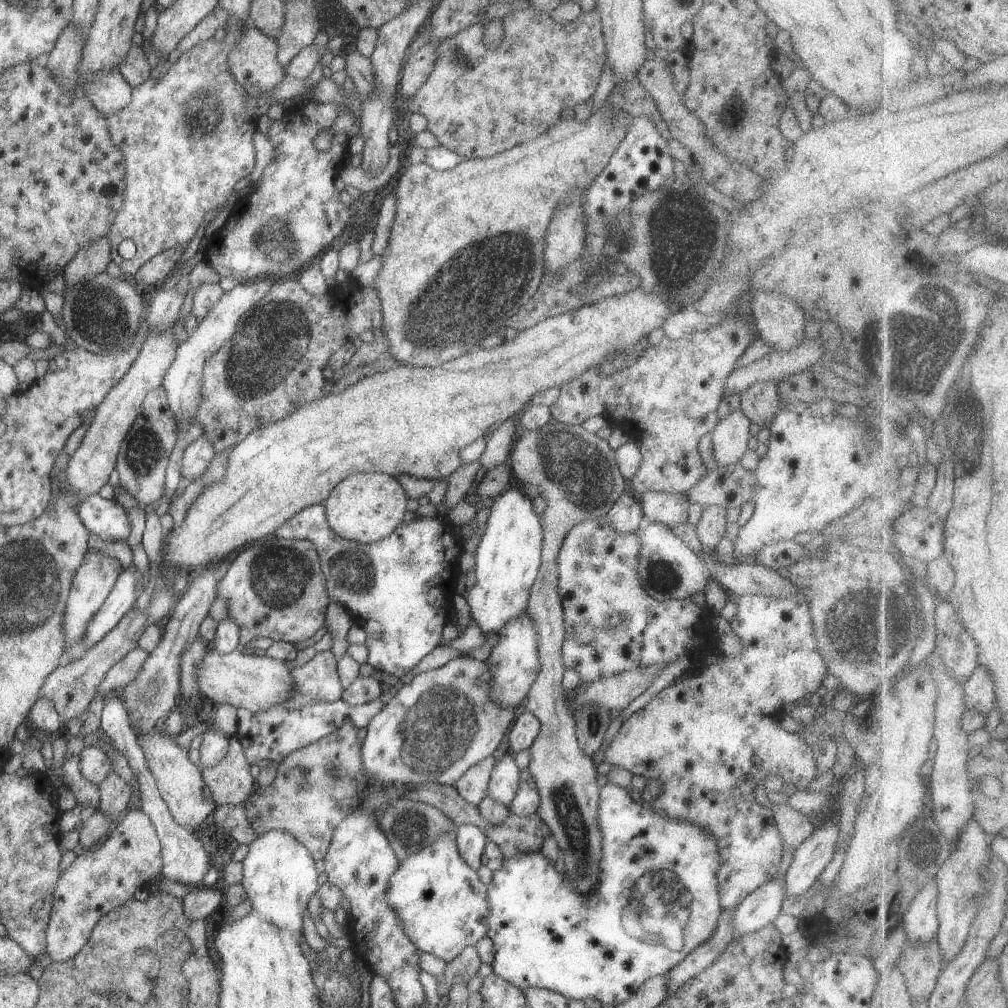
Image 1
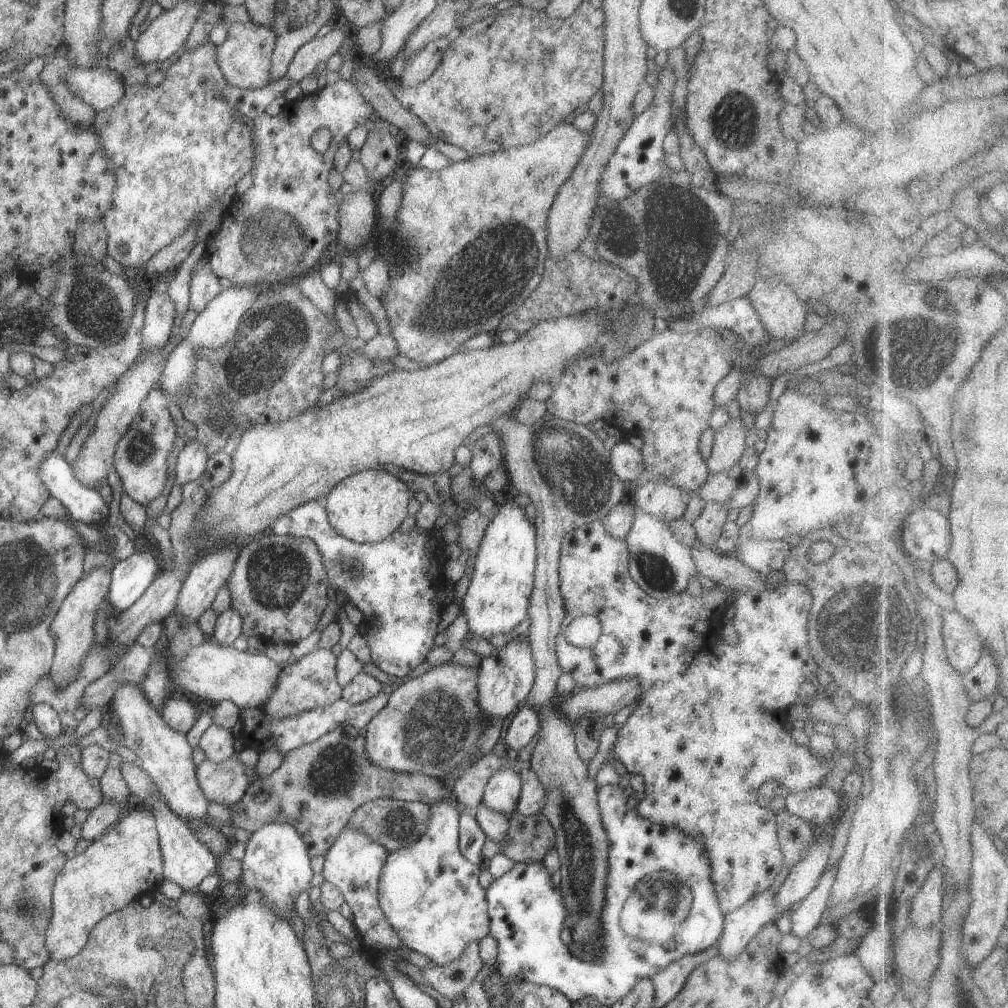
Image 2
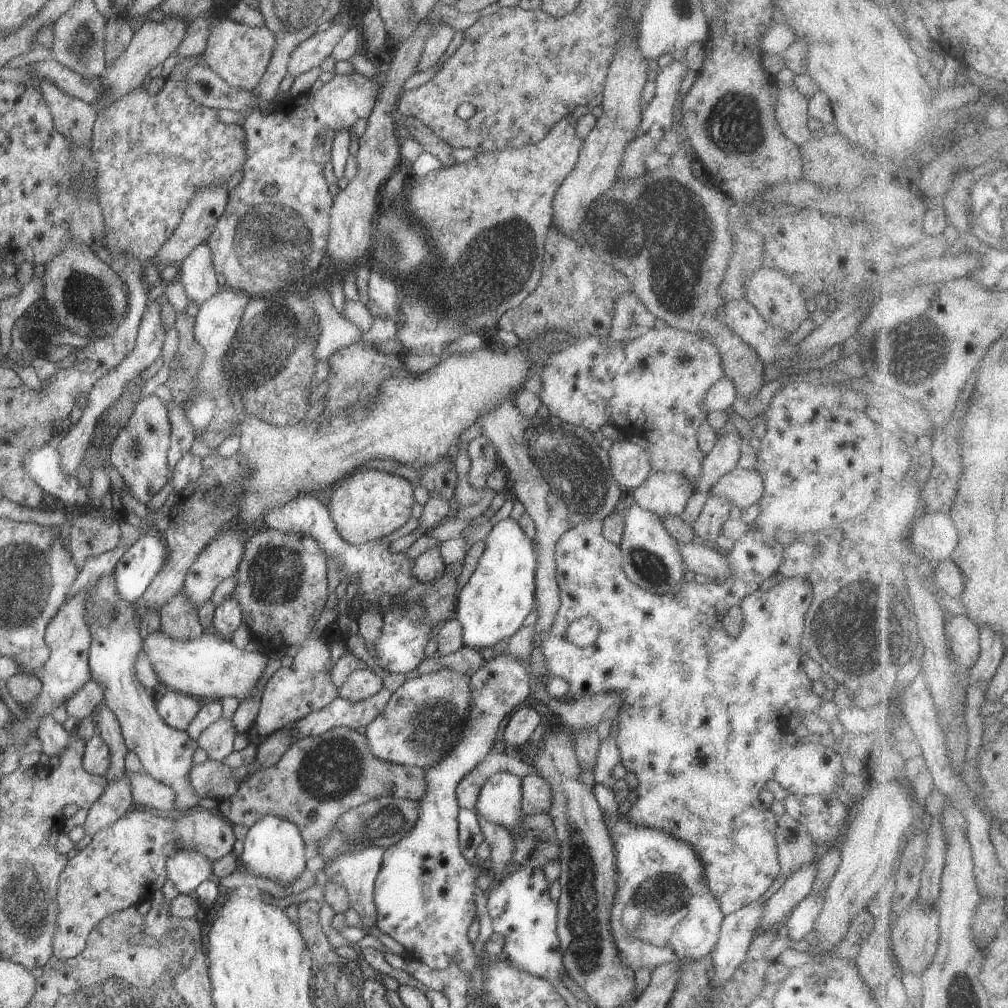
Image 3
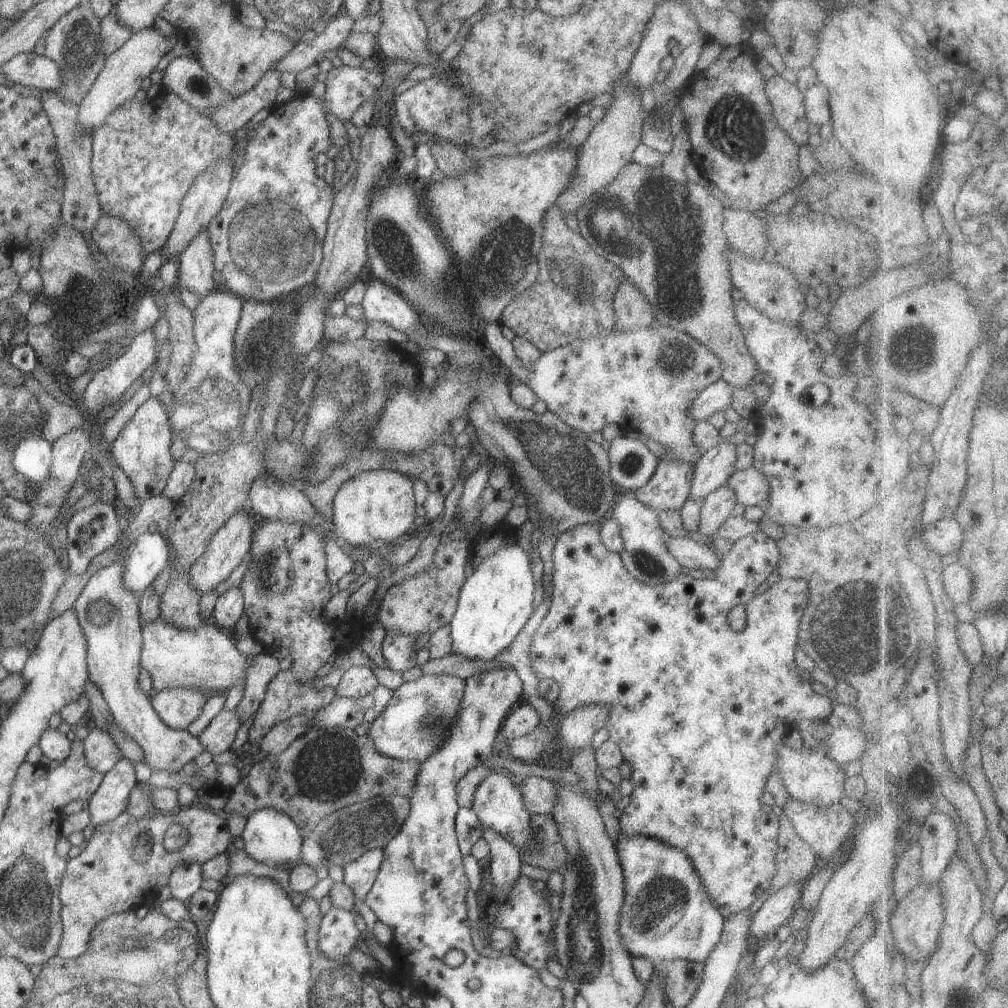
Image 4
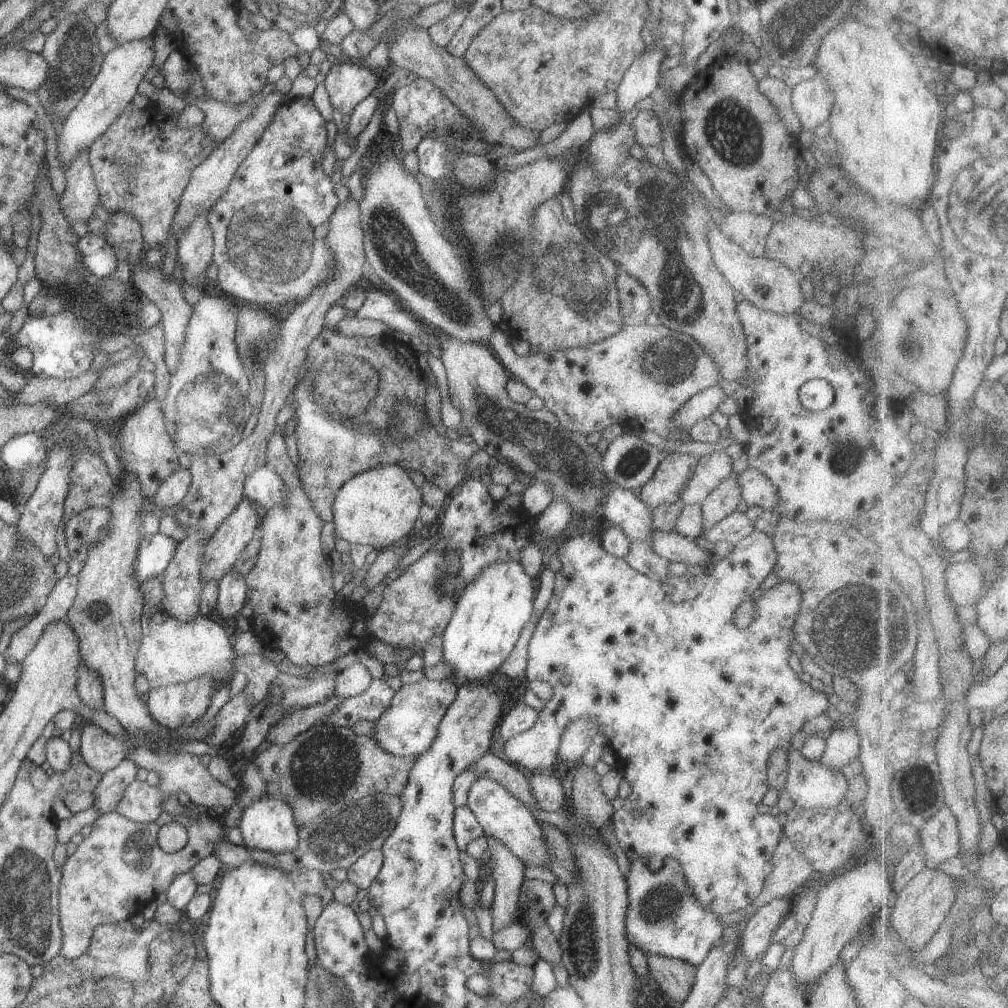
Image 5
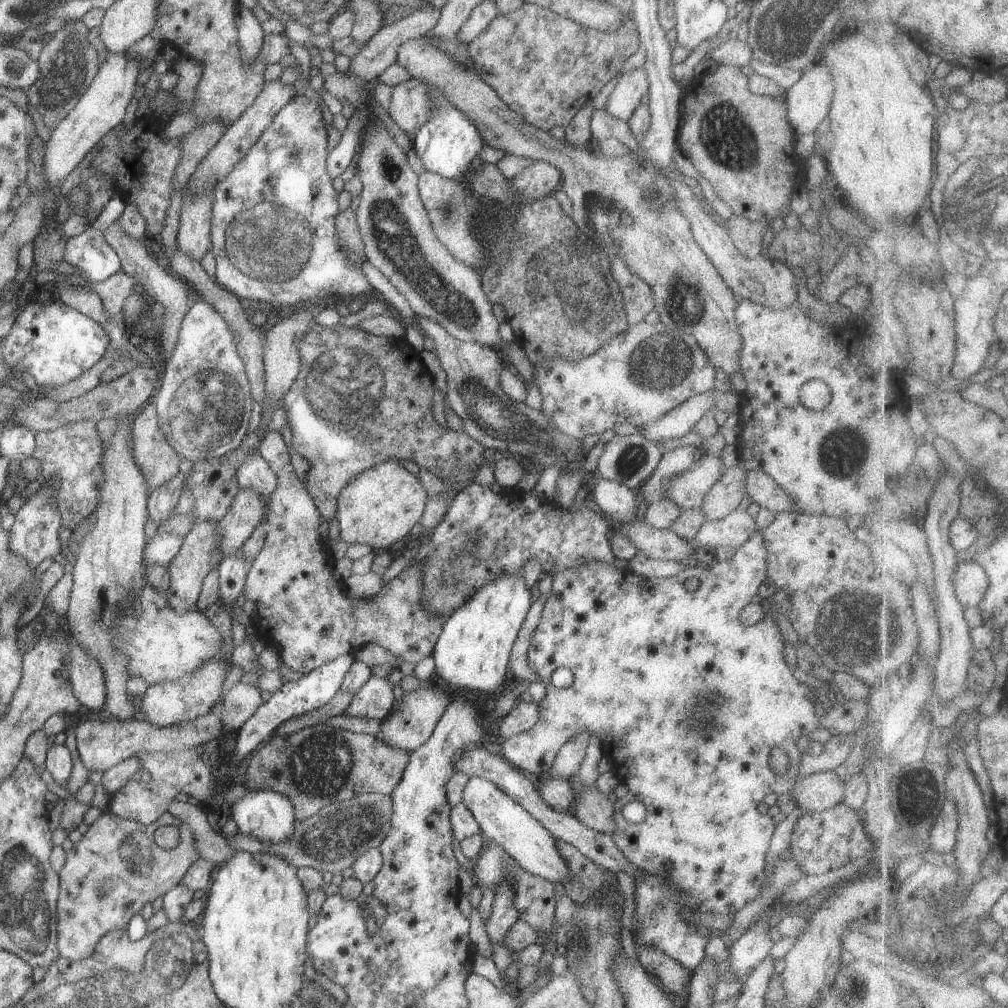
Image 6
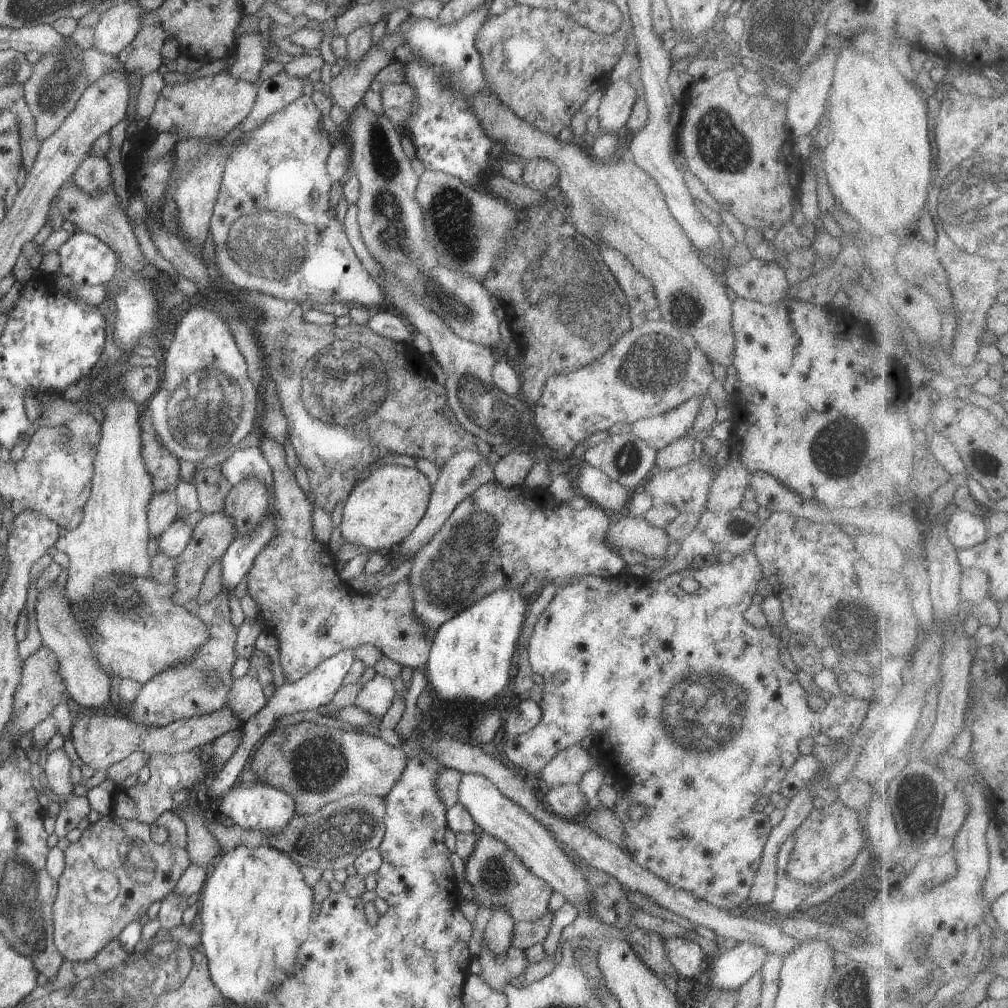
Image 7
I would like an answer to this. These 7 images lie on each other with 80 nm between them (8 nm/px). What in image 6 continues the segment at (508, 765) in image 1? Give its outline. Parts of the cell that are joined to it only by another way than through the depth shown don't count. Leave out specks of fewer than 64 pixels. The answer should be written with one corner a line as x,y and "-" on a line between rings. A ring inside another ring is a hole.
470,777
463,790
463,803
478,821
486,842
500,845
524,870
562,884
571,877
555,846
555,838
521,804
514,802
493,782
482,777

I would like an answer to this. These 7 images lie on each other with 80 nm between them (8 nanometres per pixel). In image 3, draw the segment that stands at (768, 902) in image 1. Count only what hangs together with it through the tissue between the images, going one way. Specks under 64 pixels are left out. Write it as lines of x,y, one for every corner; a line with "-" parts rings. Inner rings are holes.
754,901
725,915
711,959
715,966
713,987
724,987
735,970
749,957
753,936
761,929
764,904

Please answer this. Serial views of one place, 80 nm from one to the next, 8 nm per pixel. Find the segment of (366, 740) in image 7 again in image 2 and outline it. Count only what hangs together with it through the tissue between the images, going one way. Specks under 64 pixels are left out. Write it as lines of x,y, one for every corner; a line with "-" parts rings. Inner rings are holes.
350,725
335,727
333,731
317,738
314,742
302,745
283,756
282,764
266,778
252,779
243,799
232,805
235,823
255,833
260,827
270,823
290,825
295,828
307,846
311,858
326,856
337,836
347,826
350,815
363,804
379,798
393,798
401,801
421,802
433,805
439,801
452,801
454,793
444,781
416,773
397,773
373,765
365,753
365,737
360,736
357,728

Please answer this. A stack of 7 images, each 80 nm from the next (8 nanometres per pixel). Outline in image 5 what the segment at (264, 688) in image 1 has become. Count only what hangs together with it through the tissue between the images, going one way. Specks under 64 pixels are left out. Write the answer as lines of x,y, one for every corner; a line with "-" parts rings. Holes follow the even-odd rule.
162,604
143,605
143,637
135,660
138,674
146,675
152,689
178,683
190,683
210,675
219,685
230,682
237,653
233,649
232,630
214,616
200,614
193,621
182,622
165,612

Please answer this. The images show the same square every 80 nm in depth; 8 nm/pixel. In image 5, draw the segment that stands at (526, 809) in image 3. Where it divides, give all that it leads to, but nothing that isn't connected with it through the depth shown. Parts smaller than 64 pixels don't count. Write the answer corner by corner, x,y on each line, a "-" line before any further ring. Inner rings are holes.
547,772
529,774
529,783
537,807
547,813
558,813
568,802
568,785

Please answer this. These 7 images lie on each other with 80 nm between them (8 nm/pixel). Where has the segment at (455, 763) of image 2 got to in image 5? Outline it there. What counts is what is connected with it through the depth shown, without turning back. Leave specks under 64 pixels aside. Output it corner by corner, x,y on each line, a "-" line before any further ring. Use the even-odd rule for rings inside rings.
425,678
402,685
394,693
390,706
375,722
372,736
380,748
399,757
413,756
415,759
425,753
436,738
440,721
456,698
458,686
459,683
453,678
442,680

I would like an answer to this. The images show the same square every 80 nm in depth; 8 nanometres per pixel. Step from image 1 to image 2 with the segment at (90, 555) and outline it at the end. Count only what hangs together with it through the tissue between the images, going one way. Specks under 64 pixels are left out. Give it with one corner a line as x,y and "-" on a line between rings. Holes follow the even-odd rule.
104,565
92,568
87,575
83,574
83,577
72,587
72,592
69,592
67,598
64,599
63,606
56,615
53,635
57,644
53,666
49,674
59,685
67,685
75,679
82,659
95,643
93,626
101,604
105,602
111,587
111,570
112,568

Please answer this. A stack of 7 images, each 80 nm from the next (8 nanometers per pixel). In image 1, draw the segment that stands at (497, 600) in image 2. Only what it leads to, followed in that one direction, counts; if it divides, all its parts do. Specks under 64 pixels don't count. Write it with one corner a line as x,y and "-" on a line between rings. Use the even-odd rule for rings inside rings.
512,484
507,491
491,500
490,514
486,520
486,530
475,550
476,584
471,590
462,589
468,601
471,616
479,624
482,632
498,633
509,621
527,612
530,589
541,567
543,547
543,524
541,515
534,512
532,499
526,495
523,486

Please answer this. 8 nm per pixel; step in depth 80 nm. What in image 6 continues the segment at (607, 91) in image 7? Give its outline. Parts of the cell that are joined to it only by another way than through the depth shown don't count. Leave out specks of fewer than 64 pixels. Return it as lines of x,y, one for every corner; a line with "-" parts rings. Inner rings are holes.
644,66
623,72
604,109
612,116
627,121
648,89
649,78

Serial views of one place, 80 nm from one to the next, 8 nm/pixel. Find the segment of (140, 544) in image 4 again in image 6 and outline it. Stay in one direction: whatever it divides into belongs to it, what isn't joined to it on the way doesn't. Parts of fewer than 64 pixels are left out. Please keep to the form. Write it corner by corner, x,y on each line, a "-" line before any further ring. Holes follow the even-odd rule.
176,533
156,534
147,540
143,552
144,570
154,567
167,567
169,562
178,554
184,536

